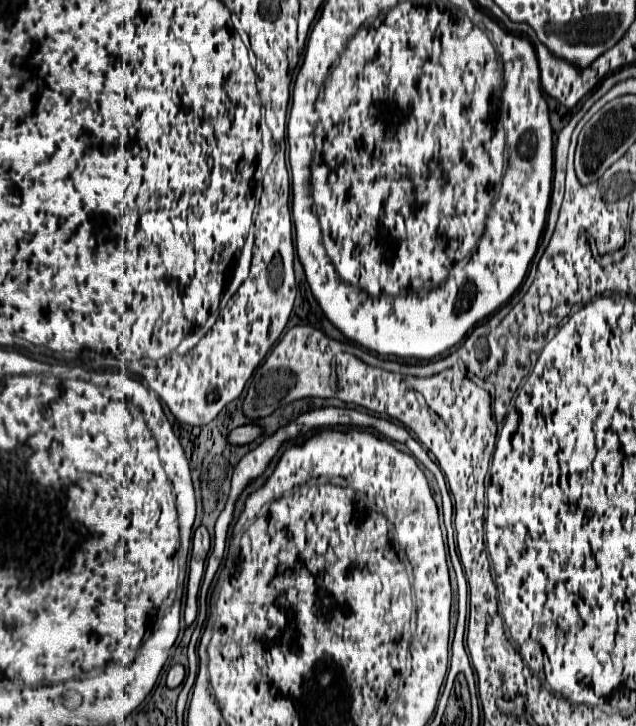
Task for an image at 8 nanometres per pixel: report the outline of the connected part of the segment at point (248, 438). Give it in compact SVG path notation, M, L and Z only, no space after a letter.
M249 423L249 425L241 425L233 431L229 431L227 441L233 443L233 445L245 445L245 443L255 441L259 435L261 435L261 427L255 425L255 423Z

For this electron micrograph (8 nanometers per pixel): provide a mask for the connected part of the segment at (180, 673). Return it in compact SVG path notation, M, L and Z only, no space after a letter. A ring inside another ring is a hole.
M171 665L169 671L167 671L167 679L165 679L167 687L173 689L173 687L177 687L183 679L185 679L185 667L183 667L183 665Z

